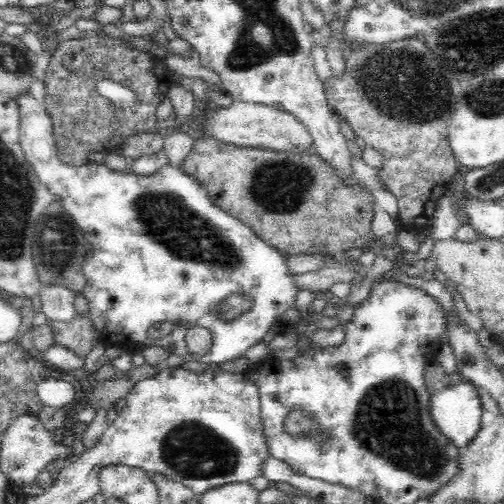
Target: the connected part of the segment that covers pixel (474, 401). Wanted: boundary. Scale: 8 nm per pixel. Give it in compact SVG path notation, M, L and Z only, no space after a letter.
M470 381L431 391L430 410L440 428L456 445L466 448L483 425L479 389Z

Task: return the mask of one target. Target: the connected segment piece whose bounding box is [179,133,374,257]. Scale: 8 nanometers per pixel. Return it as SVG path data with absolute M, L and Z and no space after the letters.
M208 133L196 135L194 147L179 167L206 190L218 207L238 218L288 257L312 253L334 255L347 249L365 248L372 242L374 211L371 204L374 198L363 186L360 189L344 189L319 156L290 157L284 153L234 146Z

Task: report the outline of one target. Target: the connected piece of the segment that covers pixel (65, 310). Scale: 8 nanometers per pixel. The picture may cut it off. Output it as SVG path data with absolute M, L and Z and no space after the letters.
M62 286L44 287L41 292L42 310L49 322L70 324L78 316L74 300L76 296Z

